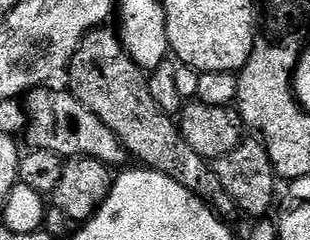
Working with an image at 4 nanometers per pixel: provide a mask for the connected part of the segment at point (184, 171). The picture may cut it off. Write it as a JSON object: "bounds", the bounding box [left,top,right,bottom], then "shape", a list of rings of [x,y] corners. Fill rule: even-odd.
{"bounds":[68,27,235,214],"shape":[[[99,27],[87,34],[68,62],[69,73],[69,92],[73,93],[77,101],[84,103],[84,107],[88,107],[88,111],[92,111],[100,123],[104,123],[117,135],[119,143],[131,158],[139,157],[142,160],[139,162],[145,168],[176,179],[219,214],[235,212],[234,200],[228,191],[224,191],[211,162],[188,145],[175,118],[152,99],[149,76],[130,58],[122,45],[121,36],[113,28]]]}

